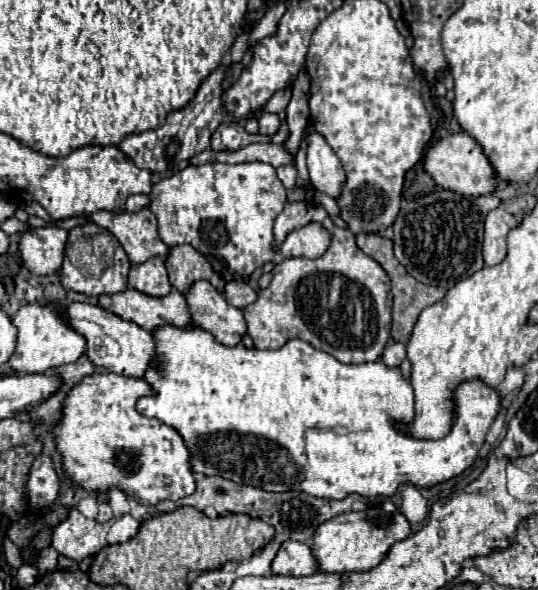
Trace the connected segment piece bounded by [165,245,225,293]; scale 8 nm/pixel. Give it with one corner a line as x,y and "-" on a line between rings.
191,245
171,247
165,257
165,267
169,273
171,285
175,285
175,289
181,293
185,293
187,287
197,279
205,279
217,291
223,291
225,281
211,269
209,261
199,251
195,251

